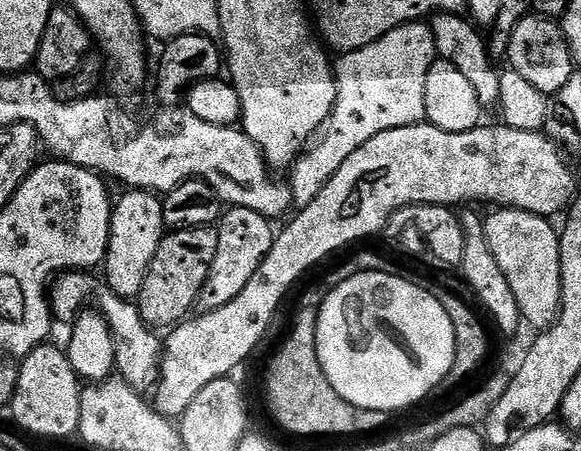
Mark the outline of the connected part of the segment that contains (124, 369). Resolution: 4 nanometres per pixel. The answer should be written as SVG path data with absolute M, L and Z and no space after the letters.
M83 269L64 271L62 275L54 276L49 287L51 301L51 314L64 325L74 323L80 311L88 306L87 303L95 295L94 306L100 315L107 319L111 327L113 341L115 342L115 370L129 385L140 389L154 388L159 381L159 360L161 358L161 339L156 332L147 326L147 322L141 317L138 302L123 299L113 289L101 285L94 279L94 274Z

